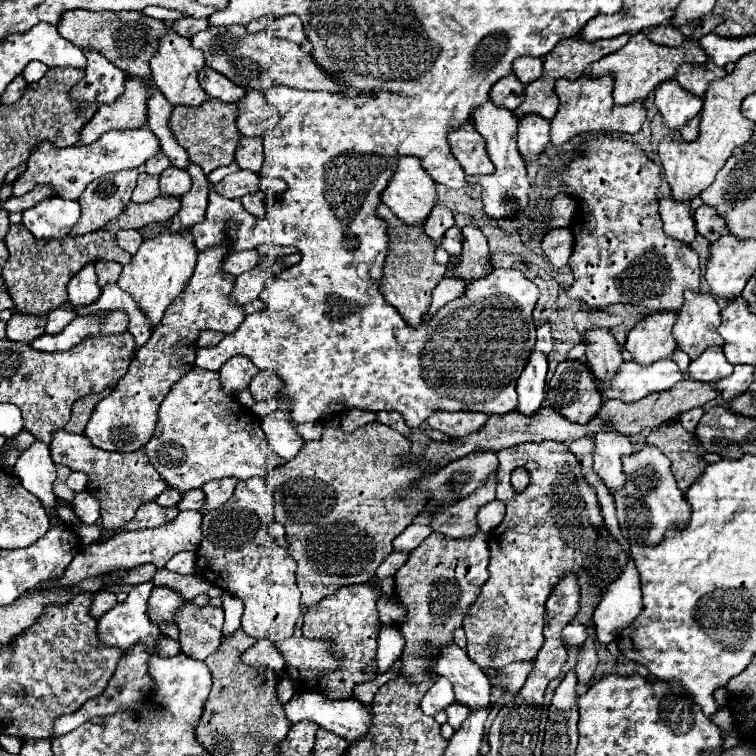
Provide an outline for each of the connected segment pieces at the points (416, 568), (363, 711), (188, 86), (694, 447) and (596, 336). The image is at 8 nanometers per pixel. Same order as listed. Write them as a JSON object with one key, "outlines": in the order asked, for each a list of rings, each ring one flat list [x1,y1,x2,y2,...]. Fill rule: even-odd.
{"outlines":[[[433,532,411,552,407,564,397,570,393,598,407,608,407,620,397,626,407,642,403,656,399,658,403,662,401,676,409,676,413,682,433,676,431,664,439,654,439,648,453,640,453,630,463,624,471,602,475,602,479,588,489,576,489,556,485,532,461,540]],[[316,691,309,692,297,692,285,706,285,716,295,724,295,722,301,722,301,720,309,720,309,722,315,722,319,727,325,728,325,730,331,730,335,732,337,736,343,736,347,738,349,744,357,742,359,738,363,738,371,726,371,708,363,706,361,702,357,702,355,698,351,700,325,700,321,694]],[[171,28,159,38,159,48,151,58,151,78,153,84,161,90,161,94,173,104,185,104,185,106,197,106,203,100,207,100,205,90,199,86,197,74,205,66,203,62,203,52,199,52,189,38,181,38,177,32]],[[677,422,673,426,659,426,647,436,647,444,657,446,669,460,671,470,675,474,677,486,687,492,693,480,697,480,703,474,703,468,707,462,703,460,703,446,691,432,685,432,685,428]],[[591,328,583,334,585,356,589,368,595,372,597,380,611,378,615,370,623,364,619,344,615,342,611,330,607,328]]]}

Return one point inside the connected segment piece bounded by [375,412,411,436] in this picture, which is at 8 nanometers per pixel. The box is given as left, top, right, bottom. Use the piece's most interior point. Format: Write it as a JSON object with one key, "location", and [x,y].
{"location":[392,419]}

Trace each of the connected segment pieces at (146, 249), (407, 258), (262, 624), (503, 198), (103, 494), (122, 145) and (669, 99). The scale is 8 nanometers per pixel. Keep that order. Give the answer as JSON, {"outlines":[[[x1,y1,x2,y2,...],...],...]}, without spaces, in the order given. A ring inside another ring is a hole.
{"outlines":[[[189,232,157,234,139,246,131,264,123,266,123,272,117,284,121,290,133,296,133,300,147,314,153,326,161,322,167,306,185,290,189,278,193,276,193,268,197,264,197,254,199,254,193,240,195,238,191,238]],[[379,204,375,214,387,222,387,236,389,236,389,250,387,250,379,290,383,298,399,310,399,314,407,320,407,324,419,326,423,314,429,310,431,292,445,276,447,266,435,262,433,258,435,244,431,244,431,238,425,234,423,224,413,224,413,226,403,224,403,220,399,220,385,204]],[[265,478,239,482,223,508,203,516,197,574,245,602,241,620,245,634,279,642,295,632,295,622,299,618,299,588,295,584,295,560,287,554,287,548,275,546,269,534,271,510,271,490]],[[491,100,481,104,473,112,473,122,477,132,487,140,487,152,491,162,495,164,495,174,489,176,465,176,469,184,479,184,483,188,483,204,485,212,491,218,507,218,515,216,521,208,527,208,527,192,529,192,529,178,525,172,525,162,517,150,517,120,507,108,499,108]],[[55,430,53,440,49,444,51,460,61,466,69,466,71,470,85,472,89,476,87,492,93,494,101,504,101,524,103,528,121,528,125,526,137,512,137,508,147,502,155,500,161,492,169,490,167,484,159,478,155,468,149,464,147,454,143,450,131,454,119,452,105,452,91,446,83,434,69,434,65,430]],[[147,126,123,132,105,132,99,140,87,146,69,146,57,148,51,142,41,142,31,150,25,172,19,176,19,182,13,184,13,196,23,196,35,186,51,186,57,196,65,200,79,200,85,186,103,174,113,174,127,168,139,168,147,158,159,152,159,140]],[[667,80,655,92,655,106,659,108,665,126,671,130,679,130,693,116,699,114,703,106,703,98,691,96,691,92,679,88,677,80]]]}

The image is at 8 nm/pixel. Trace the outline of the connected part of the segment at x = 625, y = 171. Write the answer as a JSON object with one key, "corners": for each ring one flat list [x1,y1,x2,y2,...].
{"corners":[[599,136,587,138,577,146,581,156,573,158,561,174,561,188,567,196,573,196,577,210,571,222,575,236,575,248,569,258,569,268,575,276,569,288,571,300,581,300,587,306,609,306,609,304,639,304,649,310,679,310,683,306,685,288,699,292,699,256,691,246,671,240,663,232,663,222,657,210,657,190,661,186,661,168,641,150,637,144,623,138]]}

